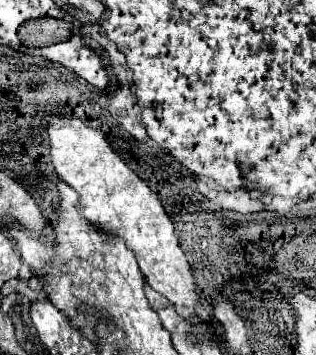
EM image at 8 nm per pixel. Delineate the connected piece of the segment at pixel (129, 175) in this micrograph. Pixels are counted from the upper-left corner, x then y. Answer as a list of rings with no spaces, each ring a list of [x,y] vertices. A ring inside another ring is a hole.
[[[50,116],[48,118],[48,128],[46,128],[48,140],[50,140],[50,162],[56,170],[56,174],[78,192],[78,204],[80,204],[80,212],[82,216],[98,226],[100,230],[108,232],[110,236],[120,236],[124,238],[128,250],[132,250],[136,254],[140,272],[146,276],[148,284],[160,292],[164,298],[168,298],[174,306],[176,312],[182,318],[194,316],[194,304],[198,302],[198,294],[196,294],[196,286],[194,286],[194,278],[192,278],[192,270],[190,264],[184,256],[184,252],[178,246],[178,238],[174,234],[174,226],[172,226],[172,218],[166,214],[164,206],[160,204],[160,200],[150,192],[148,184],[136,176],[136,172],[132,172],[126,162],[120,158],[118,152],[114,152],[106,140],[106,136],[100,130],[94,130],[90,126],[84,124],[84,120],[76,118],[76,116]]]

